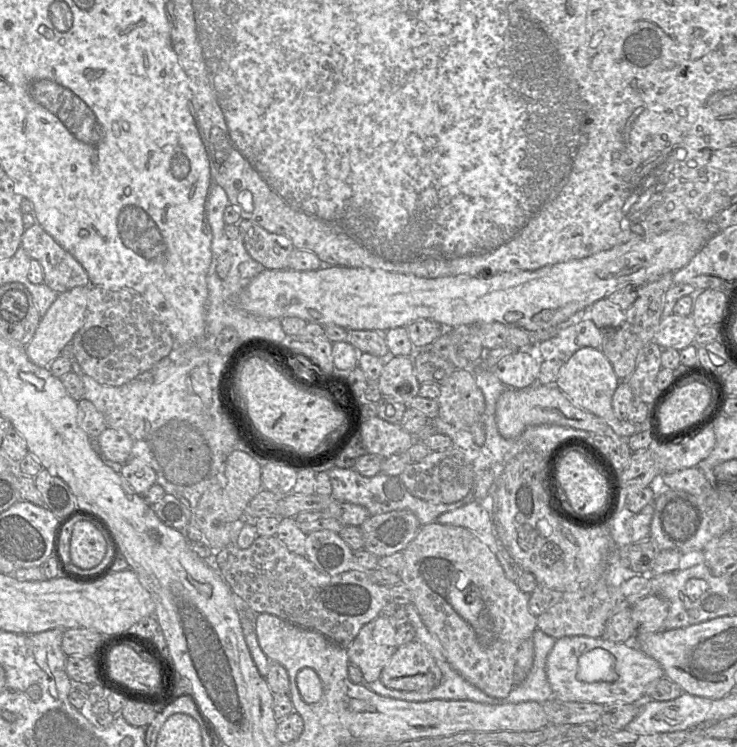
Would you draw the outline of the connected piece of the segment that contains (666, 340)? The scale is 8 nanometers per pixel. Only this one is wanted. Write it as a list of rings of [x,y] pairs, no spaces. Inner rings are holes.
[[[671,314],[660,321],[653,342],[681,351],[694,344],[697,327],[690,316]]]

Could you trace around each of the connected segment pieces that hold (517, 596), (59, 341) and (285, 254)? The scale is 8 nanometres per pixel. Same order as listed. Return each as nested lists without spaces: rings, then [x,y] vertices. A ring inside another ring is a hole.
[[[436,521],[422,525],[415,538],[402,551],[402,554],[404,557],[404,565],[398,574],[401,583],[410,591],[411,604],[416,607],[421,620],[426,625],[428,630],[441,643],[451,665],[466,680],[484,691],[486,694],[495,698],[506,698],[517,685],[514,681],[514,666],[517,663],[518,649],[526,639],[530,638],[535,624],[537,624],[537,616],[529,610],[529,594],[520,590],[514,581],[506,577],[495,554],[473,532],[464,527],[441,524]]]
[[[80,286],[58,294],[56,300],[41,317],[33,338],[23,347],[29,360],[42,368],[48,368],[61,355],[61,351],[71,343],[74,335],[84,324],[87,294],[88,287]]]
[[[241,219],[238,226],[245,248],[255,261],[259,262],[265,269],[289,269],[289,256],[294,246],[288,237],[271,233],[247,219]]]

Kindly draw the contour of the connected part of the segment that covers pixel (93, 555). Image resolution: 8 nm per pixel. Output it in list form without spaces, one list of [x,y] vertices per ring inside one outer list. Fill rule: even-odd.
[[[86,521],[74,522],[69,542],[70,563],[82,569],[102,568],[114,561],[106,532]]]

